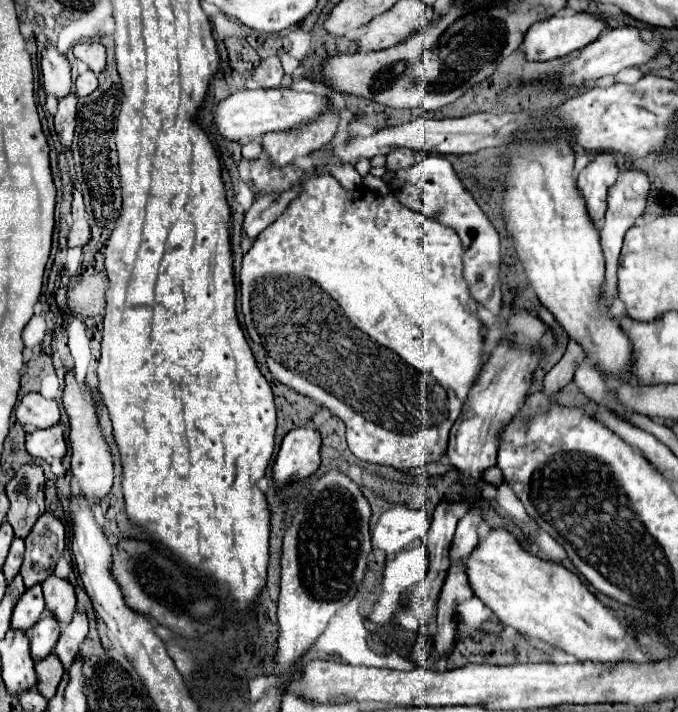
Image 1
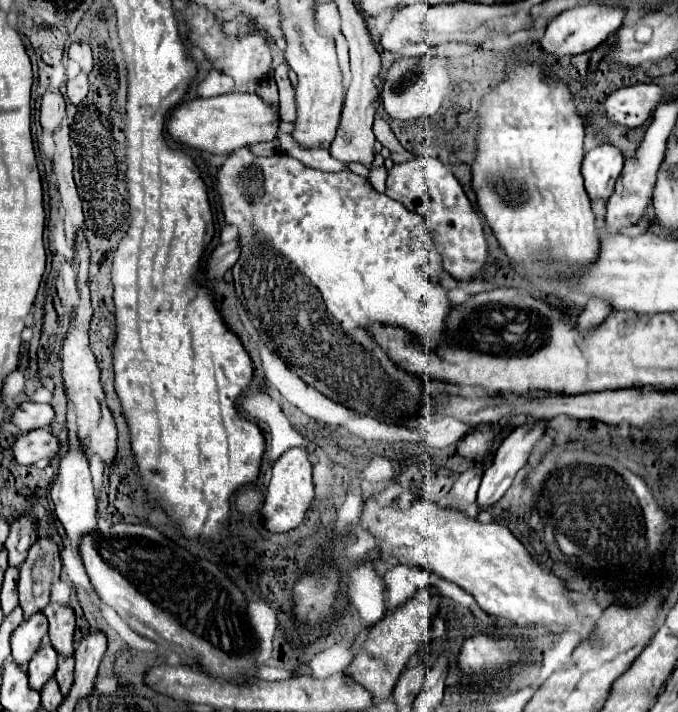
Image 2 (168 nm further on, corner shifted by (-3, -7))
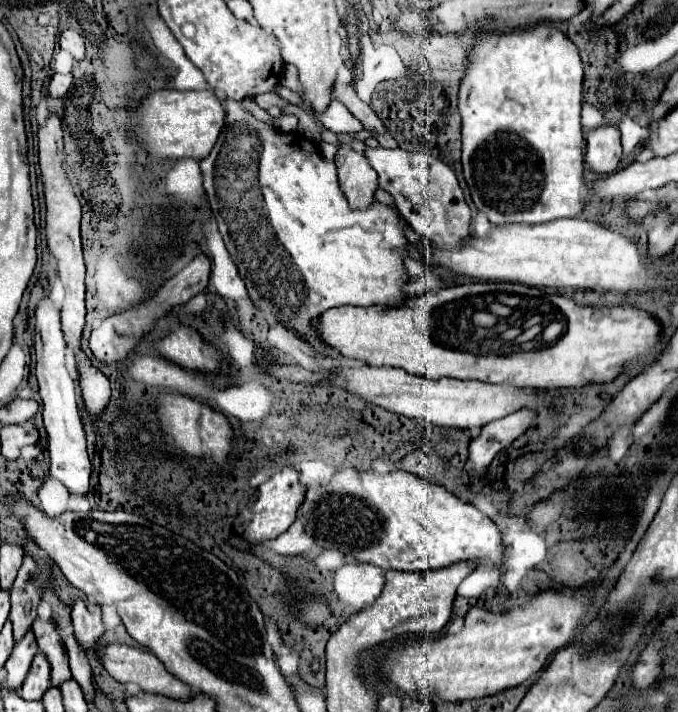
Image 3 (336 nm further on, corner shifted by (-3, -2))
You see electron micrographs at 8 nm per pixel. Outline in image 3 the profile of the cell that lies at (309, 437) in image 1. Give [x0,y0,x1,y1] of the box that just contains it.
[235,465,305,543]

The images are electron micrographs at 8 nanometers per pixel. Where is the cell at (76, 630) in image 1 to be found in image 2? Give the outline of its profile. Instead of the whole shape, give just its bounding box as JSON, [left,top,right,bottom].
[55,658,75,696]

